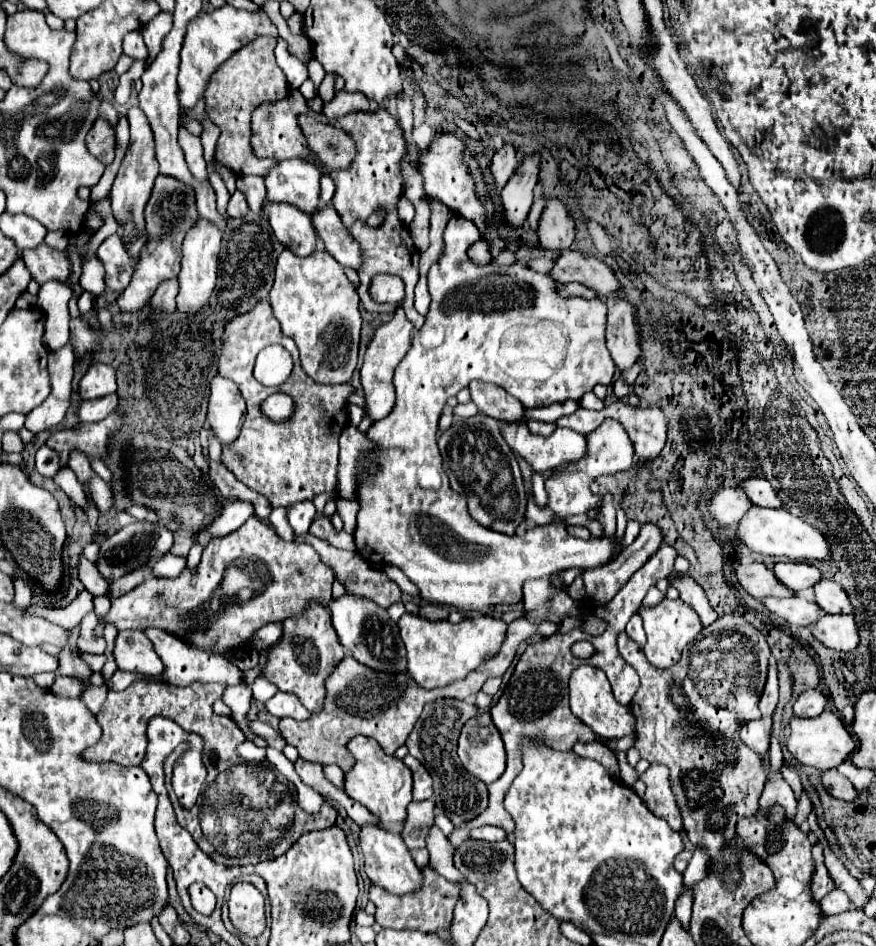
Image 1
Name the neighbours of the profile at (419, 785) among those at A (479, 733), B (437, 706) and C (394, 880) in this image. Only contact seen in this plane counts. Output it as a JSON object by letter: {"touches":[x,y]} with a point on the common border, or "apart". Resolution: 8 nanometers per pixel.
{"A":"apart","B":{"touches":[426,770]},"C":"apart"}

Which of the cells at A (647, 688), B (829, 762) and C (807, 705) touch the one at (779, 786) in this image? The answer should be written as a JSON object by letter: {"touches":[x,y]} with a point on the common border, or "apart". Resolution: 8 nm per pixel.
{"A":{"touches":[761,793]},"B":"apart","C":"apart"}

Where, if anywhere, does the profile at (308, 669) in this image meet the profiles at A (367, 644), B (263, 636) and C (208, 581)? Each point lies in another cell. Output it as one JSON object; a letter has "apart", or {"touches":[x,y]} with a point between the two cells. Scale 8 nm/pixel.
{"A":{"touches":[336,634]},"B":{"touches":[279,636]},"C":{"touches":[305,608]}}

